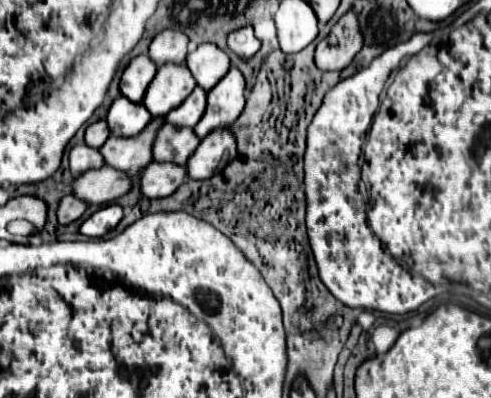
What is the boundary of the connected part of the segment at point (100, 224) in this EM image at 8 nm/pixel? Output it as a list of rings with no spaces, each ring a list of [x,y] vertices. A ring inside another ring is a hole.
[[[110,204],[110,206],[100,208],[98,212],[94,212],[94,214],[80,226],[80,232],[82,232],[84,236],[100,238],[100,236],[104,236],[106,232],[114,230],[120,220],[122,220],[122,208],[120,208],[118,204]]]

